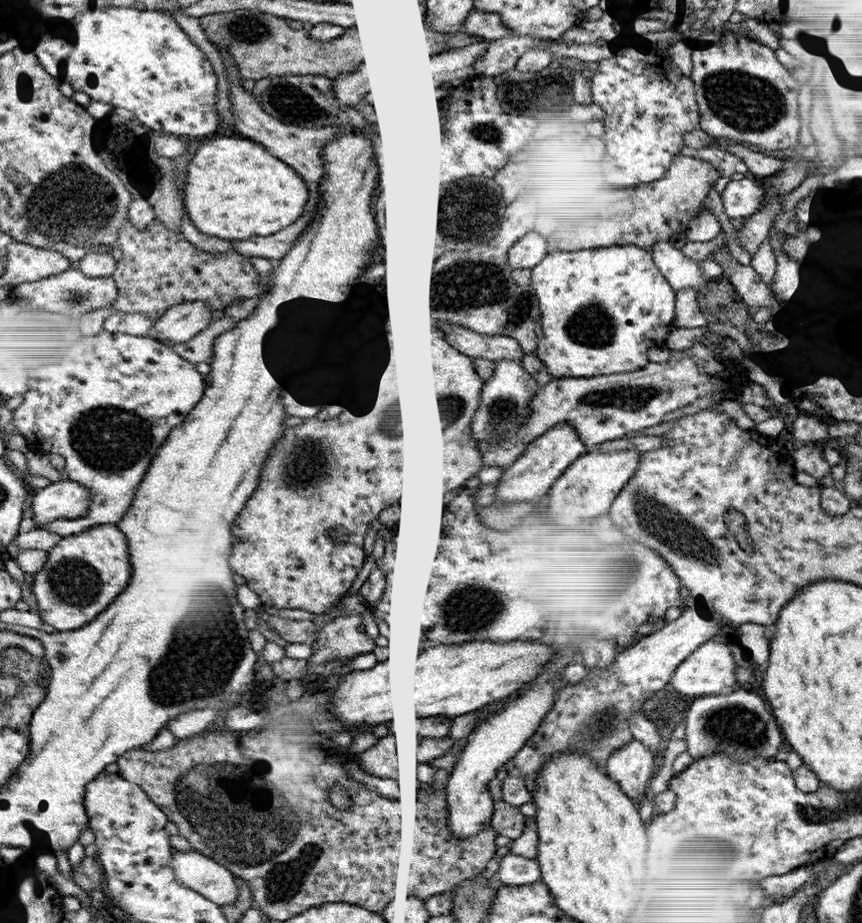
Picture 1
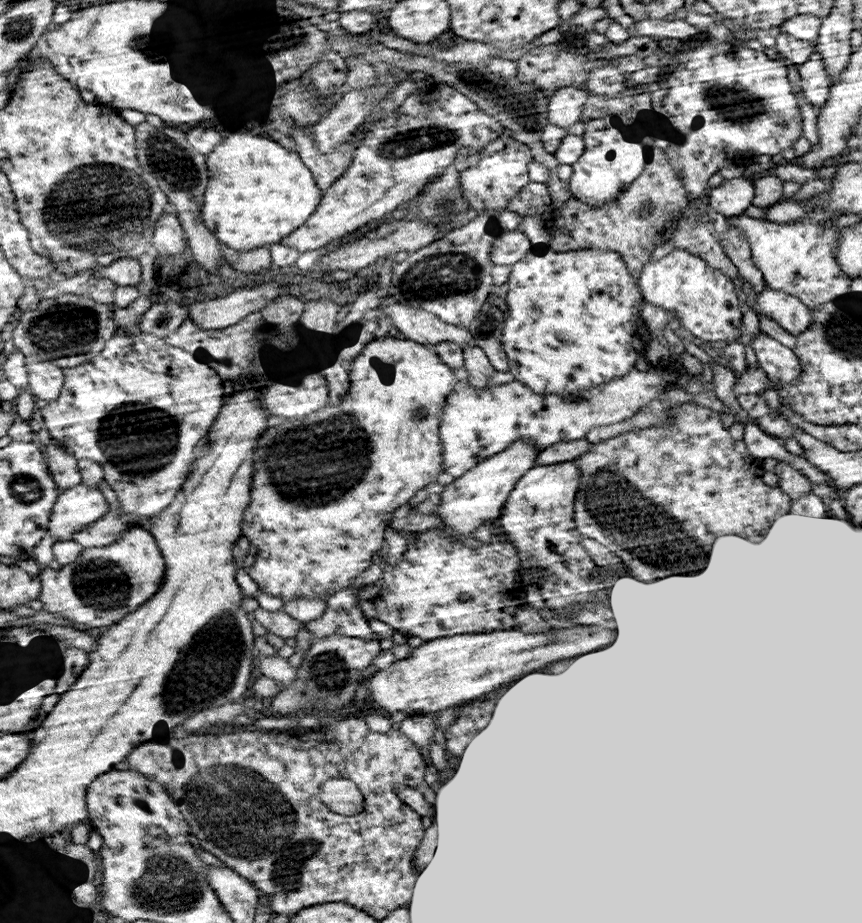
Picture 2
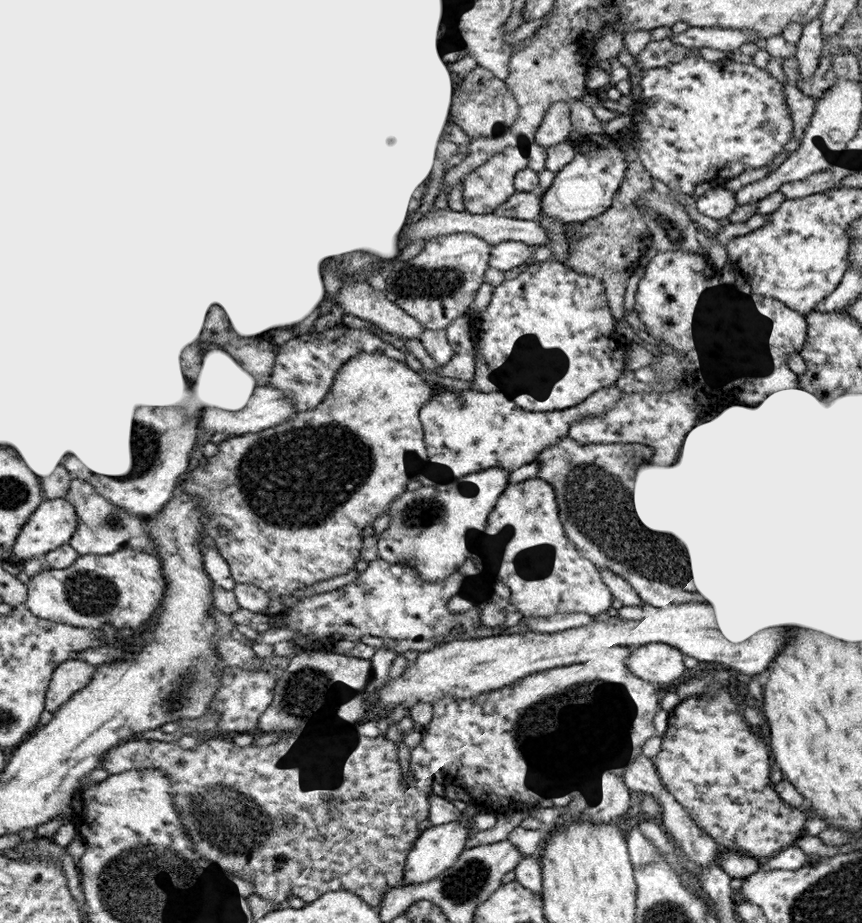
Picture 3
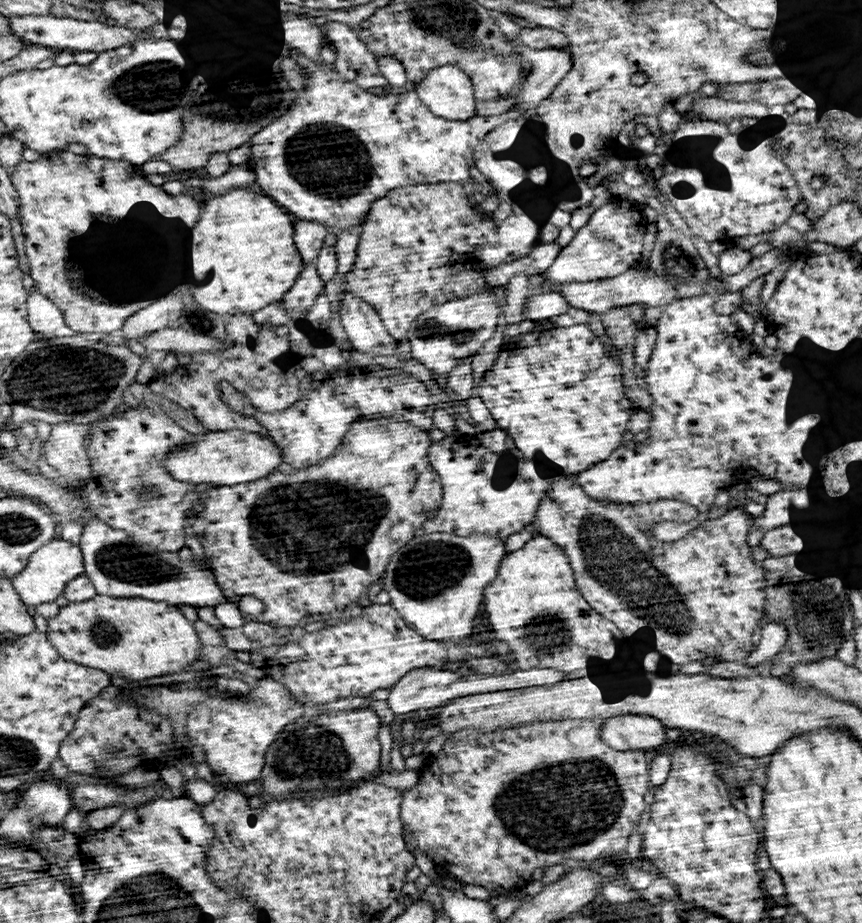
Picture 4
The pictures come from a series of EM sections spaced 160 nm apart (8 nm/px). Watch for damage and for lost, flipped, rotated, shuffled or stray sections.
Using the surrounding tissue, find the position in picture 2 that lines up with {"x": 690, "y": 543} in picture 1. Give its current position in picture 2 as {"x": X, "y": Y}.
{"x": 662, "y": 544}

